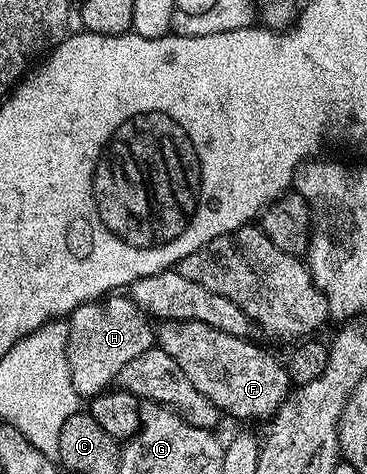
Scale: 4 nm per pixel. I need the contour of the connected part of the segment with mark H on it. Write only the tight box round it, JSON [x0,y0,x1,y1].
[66,293,157,397]

